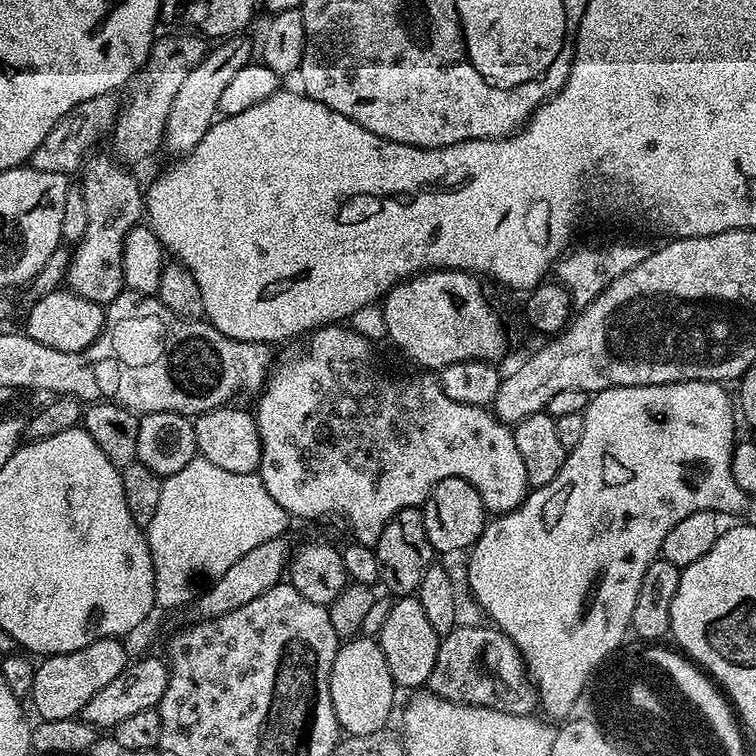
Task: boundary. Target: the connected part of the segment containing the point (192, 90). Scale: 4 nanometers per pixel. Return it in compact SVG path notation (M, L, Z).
M237 34L225 39L216 49L214 47L196 69L191 70L174 95L173 105L170 106L169 120L166 122L163 147L176 152L187 154L202 142L206 130L210 130L217 119L219 99L230 82L234 82L234 74L242 70L254 56L254 44L247 40L247 35Z

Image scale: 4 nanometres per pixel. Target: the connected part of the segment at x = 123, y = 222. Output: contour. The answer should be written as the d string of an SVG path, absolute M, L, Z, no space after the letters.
M112 154L107 156L89 155L84 161L81 178L78 187L85 196L87 209L87 225L85 234L75 245L71 253L66 280L96 280L96 296L92 296L90 302L107 306L111 304L117 294L125 291L124 275L122 274L122 250L124 249L124 239L130 230L141 223L146 212L146 196L142 191L142 184L131 176L129 169L121 164Z

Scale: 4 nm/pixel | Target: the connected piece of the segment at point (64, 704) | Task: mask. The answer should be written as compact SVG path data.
M119 639L95 640L82 650L63 652L57 656L47 657L36 664L34 686L30 703L36 707L40 720L70 719L79 717L84 711L86 702L102 690L102 686L114 682L118 674L122 674L130 663L130 655L123 648Z

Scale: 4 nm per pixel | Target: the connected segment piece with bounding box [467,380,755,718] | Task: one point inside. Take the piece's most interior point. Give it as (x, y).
(559, 575)

